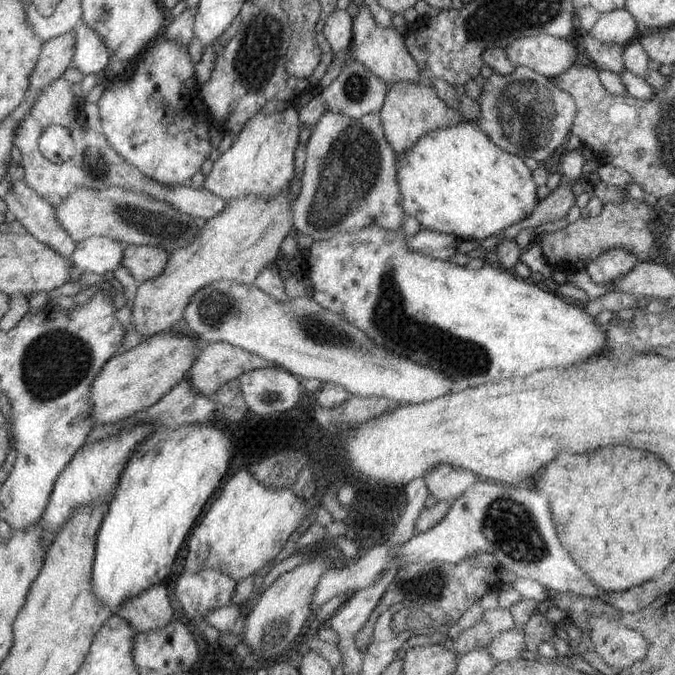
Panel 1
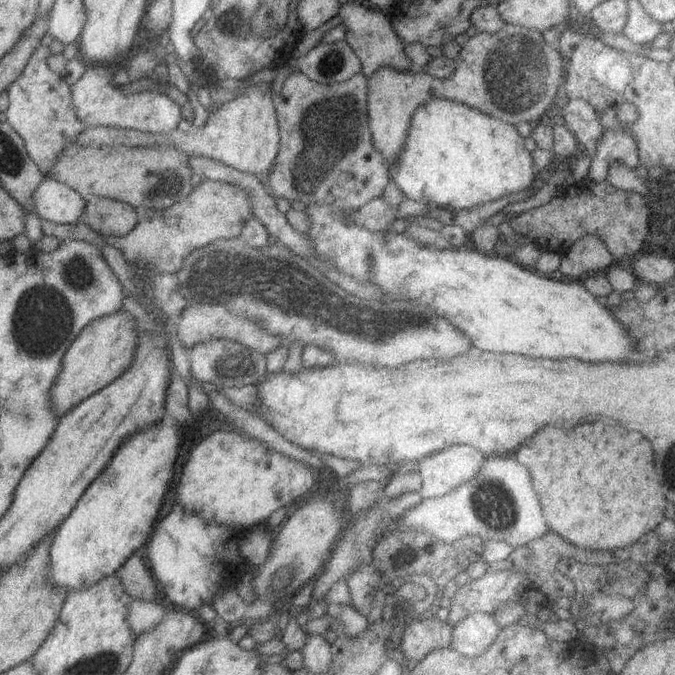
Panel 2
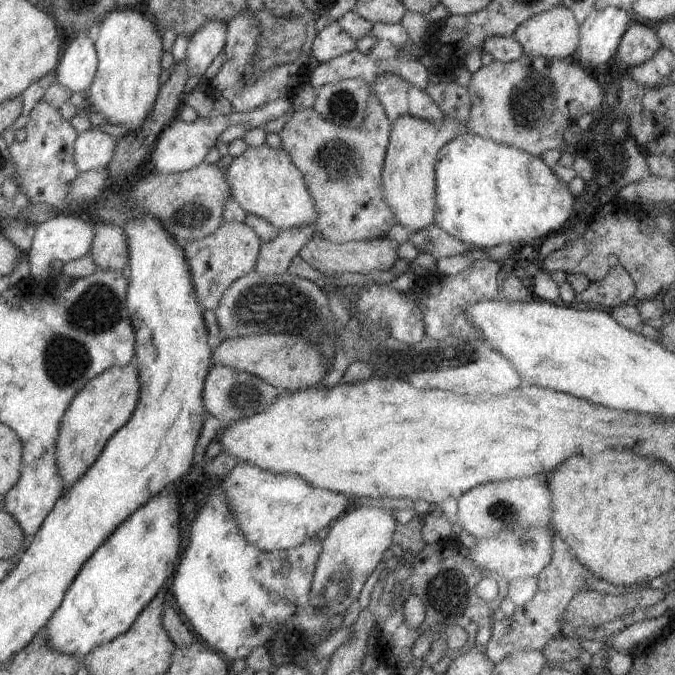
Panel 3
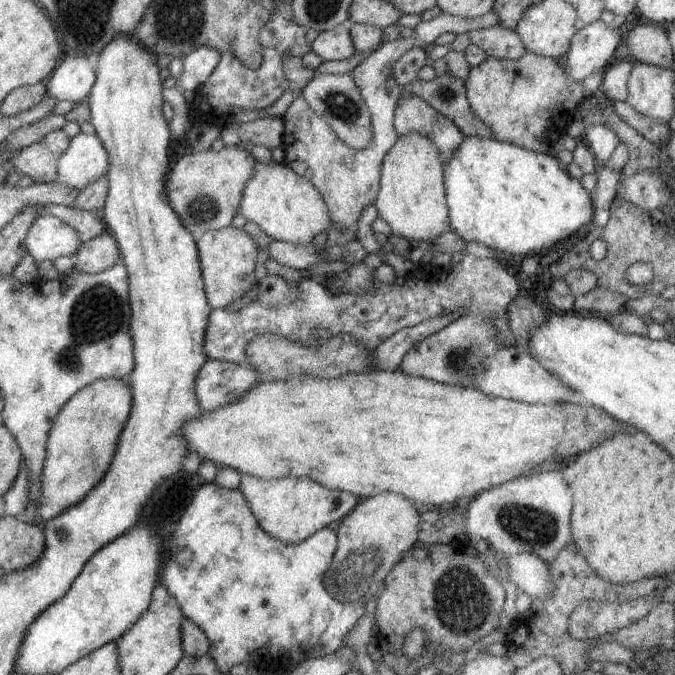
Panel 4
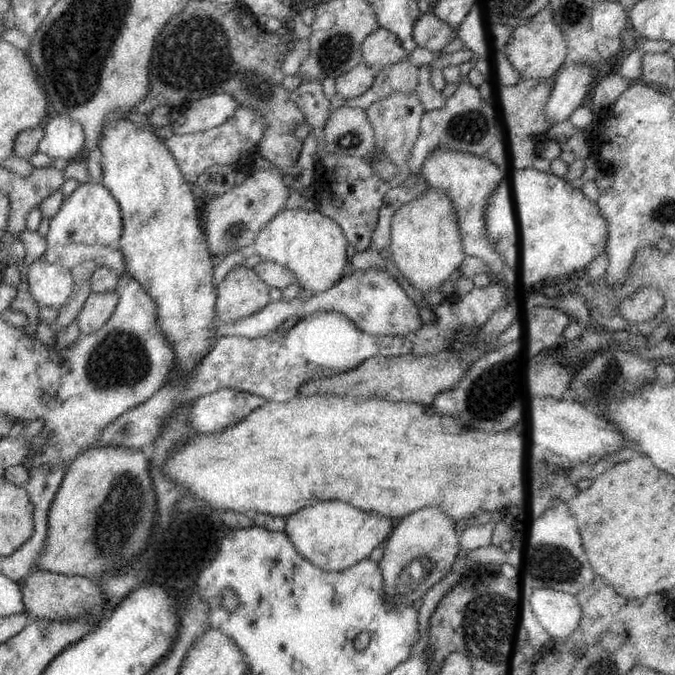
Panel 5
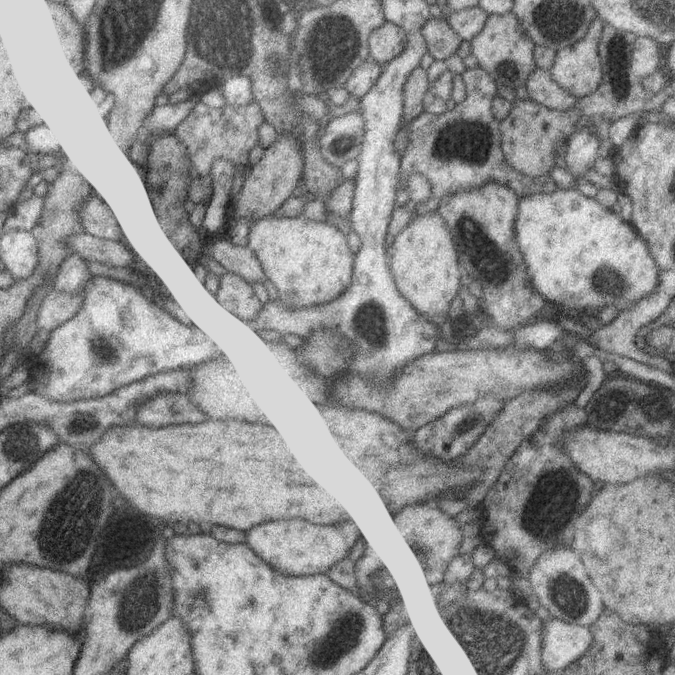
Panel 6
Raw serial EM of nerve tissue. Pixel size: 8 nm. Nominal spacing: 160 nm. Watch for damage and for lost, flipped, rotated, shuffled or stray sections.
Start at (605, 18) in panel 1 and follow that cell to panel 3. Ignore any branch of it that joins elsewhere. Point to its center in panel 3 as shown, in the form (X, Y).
(600, 33)

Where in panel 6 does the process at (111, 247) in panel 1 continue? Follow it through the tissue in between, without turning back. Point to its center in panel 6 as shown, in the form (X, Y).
(18, 250)

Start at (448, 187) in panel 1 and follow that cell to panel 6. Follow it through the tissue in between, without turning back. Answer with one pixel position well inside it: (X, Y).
(581, 257)

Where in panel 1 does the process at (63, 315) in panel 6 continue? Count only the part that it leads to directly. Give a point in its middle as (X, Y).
(144, 263)

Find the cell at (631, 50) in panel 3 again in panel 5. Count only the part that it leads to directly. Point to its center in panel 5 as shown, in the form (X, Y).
(659, 70)

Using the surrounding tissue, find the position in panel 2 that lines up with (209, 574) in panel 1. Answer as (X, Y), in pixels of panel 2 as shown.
(185, 539)

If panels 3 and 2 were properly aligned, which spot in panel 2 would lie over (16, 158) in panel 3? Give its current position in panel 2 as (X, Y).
(0, 118)

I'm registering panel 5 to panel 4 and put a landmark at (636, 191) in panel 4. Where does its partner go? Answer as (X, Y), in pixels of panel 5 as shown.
(631, 205)

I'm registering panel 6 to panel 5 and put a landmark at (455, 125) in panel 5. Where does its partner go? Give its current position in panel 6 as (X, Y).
(460, 132)

